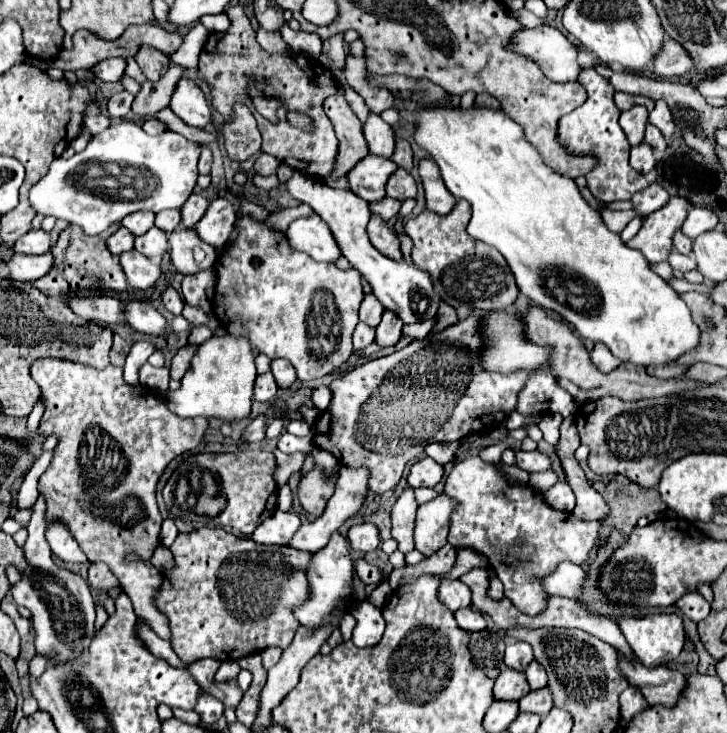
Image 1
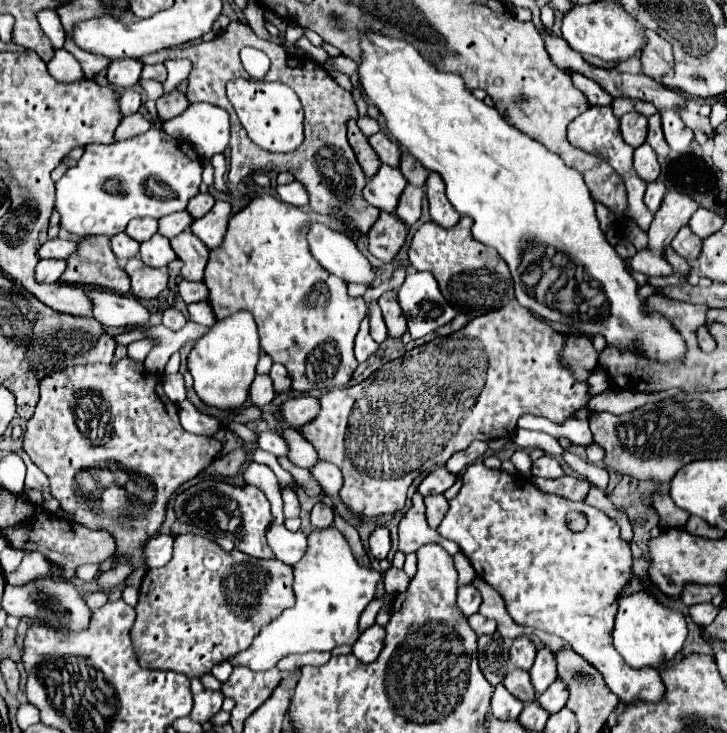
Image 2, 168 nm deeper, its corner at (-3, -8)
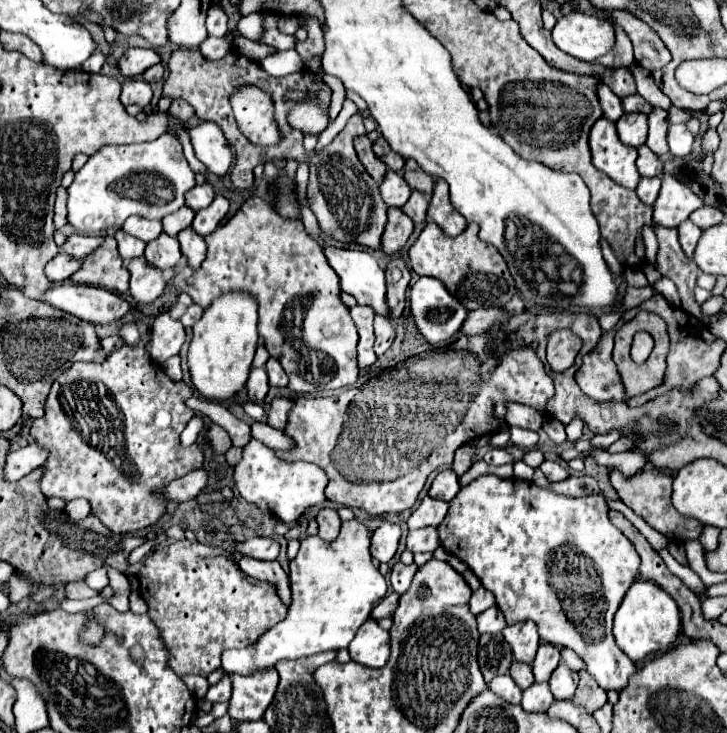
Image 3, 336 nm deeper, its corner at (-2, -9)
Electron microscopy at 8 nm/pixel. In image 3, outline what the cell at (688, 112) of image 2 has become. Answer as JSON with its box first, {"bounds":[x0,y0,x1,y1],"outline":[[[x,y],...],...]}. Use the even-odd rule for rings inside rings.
{"bounds":[630,65,670,109],"outline":[[[632,65],[630,67],[634,79],[636,79],[636,85],[638,85],[638,93],[652,105],[652,107],[662,107],[662,109],[668,109],[670,107],[670,101],[668,97],[658,89],[658,85],[654,83],[652,75],[642,69],[640,65]]]}

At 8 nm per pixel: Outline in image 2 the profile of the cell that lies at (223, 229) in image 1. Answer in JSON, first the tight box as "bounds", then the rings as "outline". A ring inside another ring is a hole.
{"bounds":[191,202,231,248],"outline":[[[215,202],[209,214],[191,224],[191,230],[203,244],[207,244],[209,248],[217,248],[225,240],[229,218],[231,218],[231,204]]]}

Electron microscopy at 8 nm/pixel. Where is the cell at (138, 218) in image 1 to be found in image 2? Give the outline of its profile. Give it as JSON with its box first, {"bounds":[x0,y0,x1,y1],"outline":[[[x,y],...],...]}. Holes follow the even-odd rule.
{"bounds":[125,218,157,242],"outline":[[[145,218],[145,220],[131,220],[129,224],[127,224],[127,228],[125,228],[125,232],[133,238],[133,240],[137,240],[137,242],[145,242],[145,240],[149,240],[153,234],[157,234],[157,220],[149,220],[149,218]]]}

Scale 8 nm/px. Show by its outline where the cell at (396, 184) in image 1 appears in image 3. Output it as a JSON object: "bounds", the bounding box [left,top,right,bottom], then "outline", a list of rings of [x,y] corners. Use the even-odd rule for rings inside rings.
{"bounds":[402,191,428,223],"outline":[[[412,191],[408,203],[402,207],[402,211],[414,221],[414,223],[422,223],[426,219],[426,211],[428,211],[428,197],[420,191]]]}

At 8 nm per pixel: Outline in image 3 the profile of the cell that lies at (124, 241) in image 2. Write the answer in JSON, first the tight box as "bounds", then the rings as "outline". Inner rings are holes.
{"bounds":[114,229,146,261],"outline":[[[122,229],[116,231],[114,237],[116,237],[116,241],[118,241],[118,251],[120,251],[122,259],[130,261],[130,259],[134,259],[134,257],[144,255],[144,247],[146,247],[144,241],[140,241],[140,239],[136,239],[136,237],[124,233]]]}

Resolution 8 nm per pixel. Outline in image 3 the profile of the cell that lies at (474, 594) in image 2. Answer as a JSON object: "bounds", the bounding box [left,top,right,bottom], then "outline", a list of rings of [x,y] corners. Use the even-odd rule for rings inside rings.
{"bounds":[470,587,496,615],"outline":[[[480,587],[478,591],[472,593],[472,599],[470,599],[470,611],[472,611],[472,615],[478,615],[478,613],[490,609],[494,603],[496,603],[496,601],[494,601],[492,593],[490,593],[488,589]]]}

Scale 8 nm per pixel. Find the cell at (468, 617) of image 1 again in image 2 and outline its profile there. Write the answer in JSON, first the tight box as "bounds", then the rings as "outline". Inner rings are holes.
{"bounds":[467,614,497,636],"outline":[[[473,614],[473,616],[469,616],[467,620],[469,620],[469,626],[473,628],[473,632],[477,632],[477,636],[493,634],[495,628],[497,628],[497,624],[495,624],[493,620],[489,620],[489,618],[481,616],[481,614]]]}

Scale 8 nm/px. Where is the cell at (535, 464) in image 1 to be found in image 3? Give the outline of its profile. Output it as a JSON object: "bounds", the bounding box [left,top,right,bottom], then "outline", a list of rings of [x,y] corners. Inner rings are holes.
{"bounds":[540,461,570,483],"outline":[[[544,461],[544,463],[540,465],[540,469],[544,471],[544,475],[546,475],[546,479],[548,479],[550,483],[564,481],[566,477],[570,477],[570,473],[568,473],[562,465],[558,465],[558,463],[554,463],[554,461]]]}

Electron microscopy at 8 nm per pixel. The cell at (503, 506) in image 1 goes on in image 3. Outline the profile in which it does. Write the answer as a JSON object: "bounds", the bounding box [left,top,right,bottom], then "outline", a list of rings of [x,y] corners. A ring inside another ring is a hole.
{"bounds":[438,475,640,689],"outline":[[[482,475],[464,485],[448,505],[448,513],[438,527],[440,545],[466,563],[480,579],[482,587],[496,595],[496,605],[506,623],[514,625],[516,621],[532,619],[538,625],[540,639],[576,651],[586,663],[586,671],[602,689],[624,689],[628,677],[636,673],[636,665],[616,645],[612,637],[612,619],[638,575],[640,557],[622,531],[610,523],[610,507],[604,495],[566,497],[542,489],[534,481]]]}

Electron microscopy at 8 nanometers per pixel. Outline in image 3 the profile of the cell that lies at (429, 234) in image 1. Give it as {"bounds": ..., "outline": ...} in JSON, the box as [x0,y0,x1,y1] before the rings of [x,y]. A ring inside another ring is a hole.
{"bounds":[410,223,516,311],"outline":[[[428,223],[424,227],[424,231],[420,233],[418,241],[410,247],[410,263],[412,263],[412,269],[418,273],[418,275],[426,275],[426,277],[436,277],[440,279],[448,291],[470,311],[474,309],[490,309],[490,307],[504,307],[512,295],[516,293],[516,287],[514,287],[514,279],[506,267],[506,261],[504,257],[498,253],[498,249],[494,245],[488,245],[484,241],[480,241],[478,237],[478,225],[476,223],[470,223],[464,233],[460,233],[458,237],[448,237],[444,235],[444,231],[436,225],[436,223]]]}

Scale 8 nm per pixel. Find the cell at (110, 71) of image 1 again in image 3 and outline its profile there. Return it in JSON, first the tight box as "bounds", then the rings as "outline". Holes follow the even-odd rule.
{"bounds":[118,49,160,77],"outline":[[[126,49],[124,55],[118,59],[120,71],[124,77],[134,77],[144,73],[144,69],[160,63],[160,55],[154,49]]]}

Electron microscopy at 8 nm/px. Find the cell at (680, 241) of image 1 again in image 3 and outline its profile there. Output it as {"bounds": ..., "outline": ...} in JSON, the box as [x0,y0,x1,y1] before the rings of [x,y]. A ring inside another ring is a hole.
{"bounds":[678,219,702,257],"outline":[[[688,219],[688,221],[684,221],[684,223],[678,227],[678,233],[680,233],[680,245],[682,245],[684,253],[686,253],[688,257],[692,257],[692,253],[694,253],[694,249],[696,249],[696,243],[698,243],[698,239],[700,239],[700,235],[702,235],[702,229]]]}

